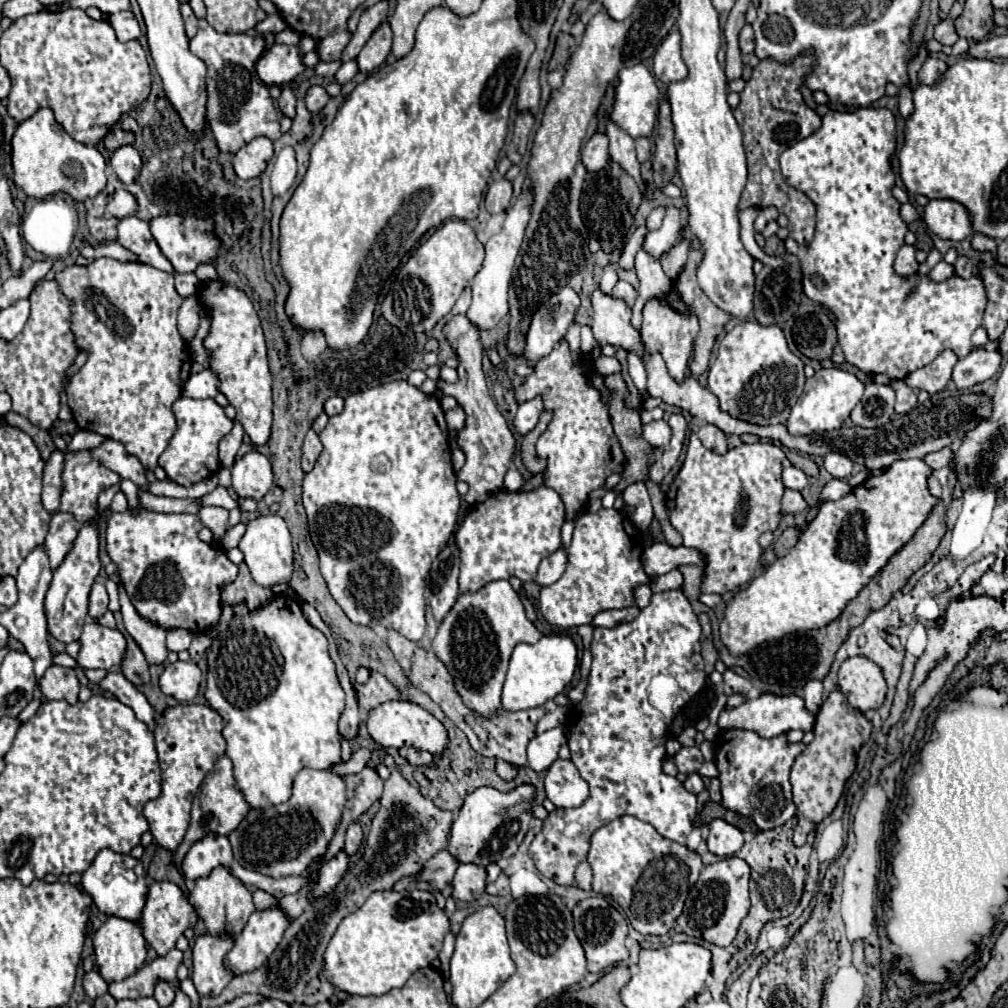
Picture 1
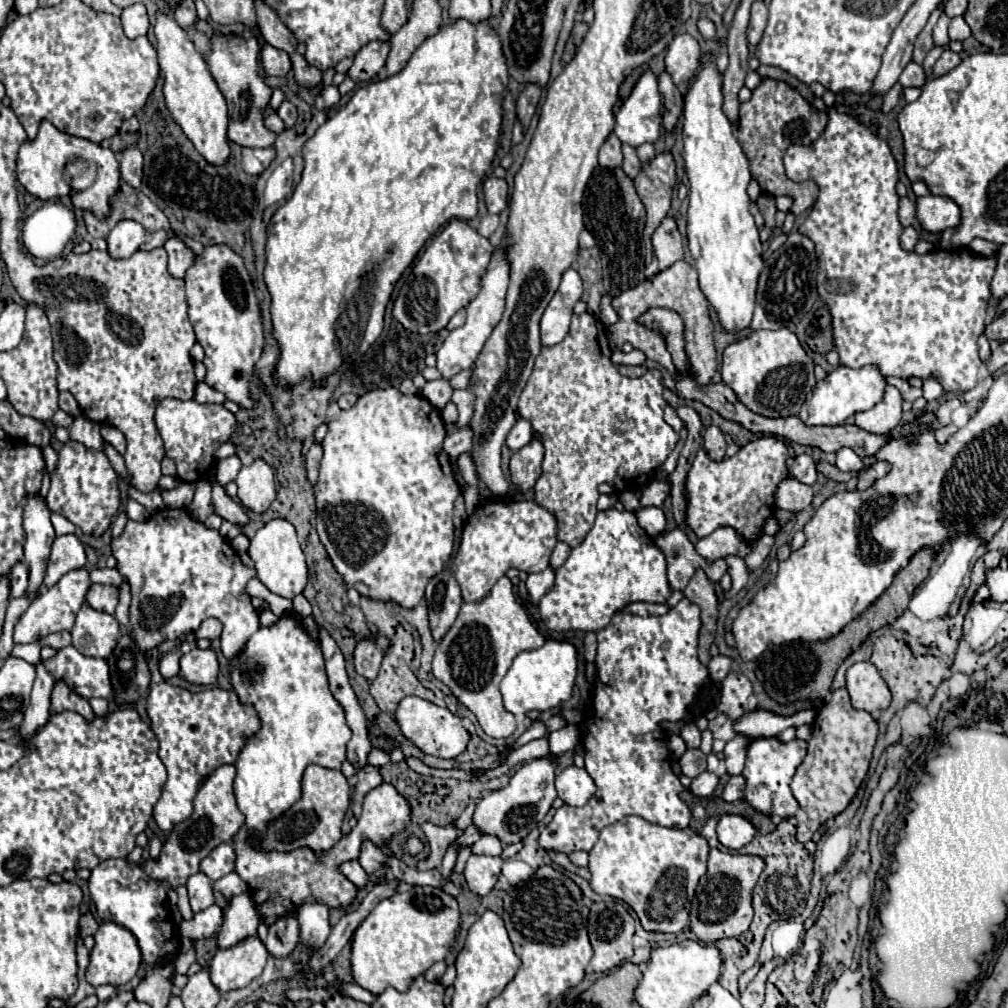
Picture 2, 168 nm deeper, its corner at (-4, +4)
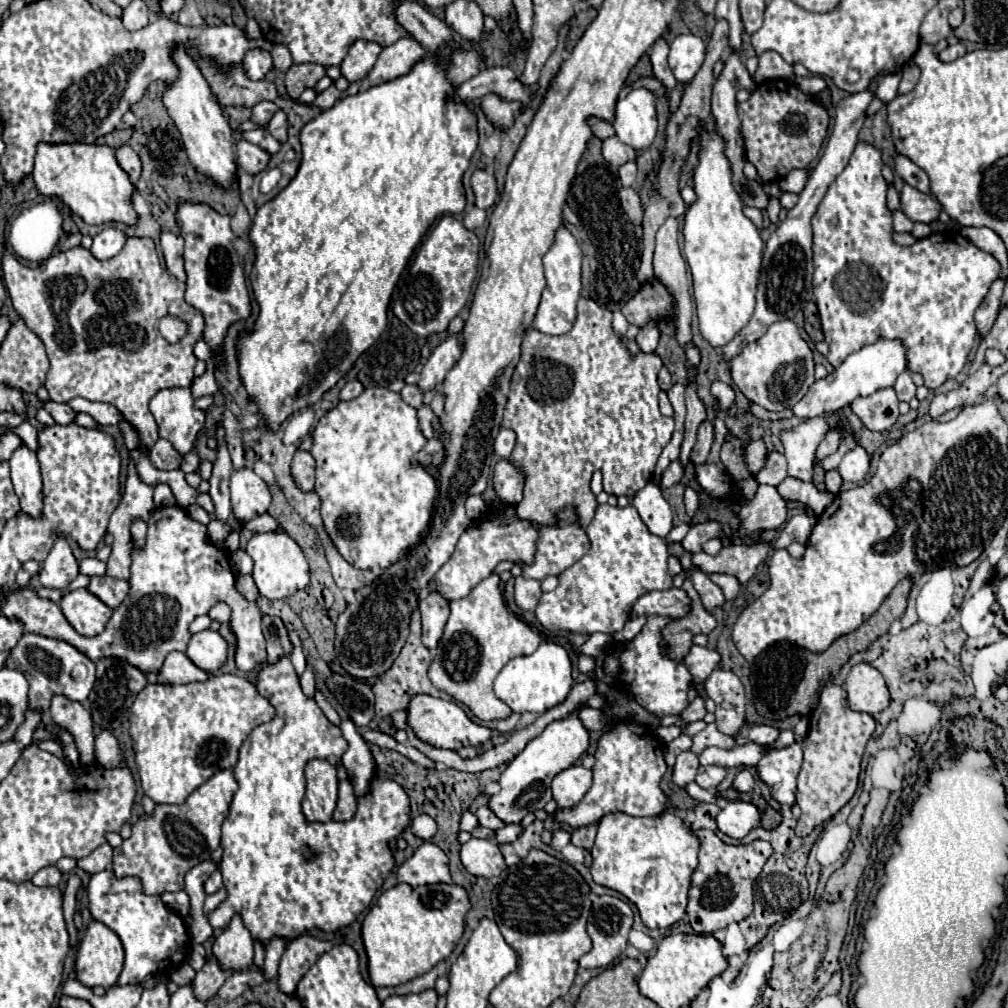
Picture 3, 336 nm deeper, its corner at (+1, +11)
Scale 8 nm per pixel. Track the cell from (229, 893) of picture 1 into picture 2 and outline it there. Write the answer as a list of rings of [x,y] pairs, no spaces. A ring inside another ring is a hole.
[[[239,894],[229,898],[227,906],[223,908],[223,924],[217,932],[217,940],[221,948],[229,948],[237,944],[241,938],[257,932],[259,914],[255,910],[255,902],[251,894]]]

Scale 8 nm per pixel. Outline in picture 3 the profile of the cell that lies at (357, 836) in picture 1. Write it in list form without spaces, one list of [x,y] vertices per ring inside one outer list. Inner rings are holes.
[[[422,843],[414,855],[400,865],[398,883],[408,883],[412,887],[428,883],[452,883],[446,853],[434,843]]]

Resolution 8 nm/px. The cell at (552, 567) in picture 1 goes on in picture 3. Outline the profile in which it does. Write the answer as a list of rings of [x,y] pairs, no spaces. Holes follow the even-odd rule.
[[[516,577],[516,585],[514,585],[514,599],[516,605],[522,611],[534,611],[538,601],[540,601],[540,581],[536,579],[524,579],[524,577]]]

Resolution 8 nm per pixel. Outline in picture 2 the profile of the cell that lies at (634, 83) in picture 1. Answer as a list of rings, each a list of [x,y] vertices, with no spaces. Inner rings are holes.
[[[645,70],[615,114],[617,138],[635,148],[645,142],[653,144],[661,132],[661,106],[657,78],[651,70]]]

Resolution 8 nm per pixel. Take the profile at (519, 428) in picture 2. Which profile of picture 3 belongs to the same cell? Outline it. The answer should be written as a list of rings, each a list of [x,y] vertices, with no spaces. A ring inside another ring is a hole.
[[[500,429],[496,441],[494,441],[494,453],[500,457],[500,459],[508,459],[512,449],[514,449],[514,443],[516,443],[516,433],[514,431],[508,431],[508,429]]]

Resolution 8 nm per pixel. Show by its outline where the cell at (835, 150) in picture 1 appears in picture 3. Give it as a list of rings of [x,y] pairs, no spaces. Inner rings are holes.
[[[858,143],[852,157],[850,157],[850,163],[844,167],[844,171],[836,177],[836,181],[830,185],[828,193],[824,195],[822,203],[818,205],[818,211],[814,213],[812,217],[812,229],[814,229],[814,297],[816,297],[816,307],[818,307],[818,313],[820,313],[820,323],[822,323],[822,331],[824,331],[824,341],[830,345],[830,353],[828,353],[828,361],[834,365],[834,367],[840,367],[842,361],[854,353],[854,351],[860,351],[864,345],[870,345],[874,341],[878,341],[878,337],[882,339],[902,339],[908,347],[908,353],[906,353],[906,359],[908,359],[908,369],[910,371],[916,371],[924,377],[926,381],[926,387],[928,389],[936,389],[940,387],[944,381],[948,379],[954,379],[966,359],[968,359],[968,353],[976,341],[976,323],[974,323],[974,311],[978,309],[978,305],[982,303],[982,299],[986,297],[990,285],[998,279],[998,273],[1000,273],[1000,265],[998,261],[990,255],[990,253],[984,253],[980,251],[978,247],[974,247],[966,237],[962,237],[960,233],[952,233],[952,231],[946,231],[946,233],[932,233],[924,239],[918,239],[912,247],[900,247],[892,241],[892,213],[888,211],[886,207],[886,189],[888,189],[888,183],[884,181],[882,177],[882,155],[880,151],[874,147],[874,145],[868,145],[868,143]]]

